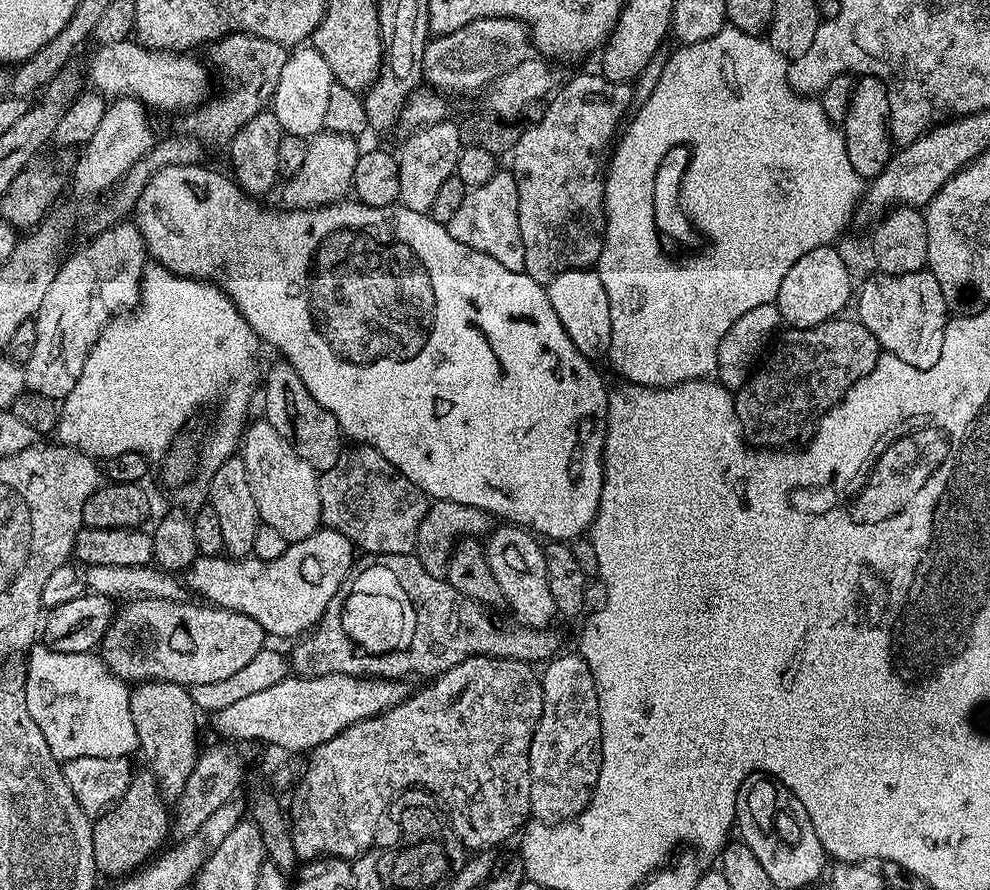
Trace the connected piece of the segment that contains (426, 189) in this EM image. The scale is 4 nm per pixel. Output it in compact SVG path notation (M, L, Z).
M445 118L436 124L428 124L414 132L407 133L404 145L398 151L398 186L400 187L399 203L410 210L431 213L434 197L446 178L456 175L460 157L460 125Z

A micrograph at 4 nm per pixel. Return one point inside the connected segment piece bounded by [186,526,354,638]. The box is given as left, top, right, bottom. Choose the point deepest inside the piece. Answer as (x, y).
(287, 596)

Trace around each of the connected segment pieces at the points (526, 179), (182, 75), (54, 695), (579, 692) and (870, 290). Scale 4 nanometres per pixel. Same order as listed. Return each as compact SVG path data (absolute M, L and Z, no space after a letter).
M603 74L595 75L576 76L564 89L561 87L547 101L548 109L540 121L515 137L510 153L510 171L518 186L524 271L545 286L566 270L592 268L604 249L602 161L633 98L628 84L615 84Z
M129 38L122 42L101 44L95 49L92 61L88 64L88 76L92 79L91 87L108 98L135 98L149 109L152 108L184 108L195 110L209 99L209 69L199 64L190 54L173 54L168 50L145 50L135 39Z
M36 646L28 653L26 663L26 706L30 710L30 718L34 718L38 730L42 730L46 746L50 746L57 760L131 757L132 751L137 751L138 734L134 730L134 718L130 718L129 685L119 680L99 655L92 652L62 654L53 648Z
M557 655L547 661L544 669L540 682L544 691L542 714L530 742L530 806L535 819L545 824L558 824L562 820L574 820L592 801L602 766L602 726L598 714L596 683L590 674L590 666L586 666L580 655Z
M927 270L897 276L876 274L873 277L858 288L860 301L856 308L860 311L860 323L874 334L887 355L902 358L902 362L915 368L930 367L940 357L944 328L950 319L950 309L944 300L942 286L938 286L938 278Z

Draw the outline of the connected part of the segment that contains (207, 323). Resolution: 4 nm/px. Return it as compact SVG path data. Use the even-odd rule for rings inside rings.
M148 262L144 265L144 279L138 288L138 304L139 300L140 309L137 310L136 316L130 317L129 320L113 319L94 342L94 346L86 358L86 366L82 366L82 374L78 377L78 382L74 382L74 390L70 390L70 394L66 394L60 404L60 421L56 427L55 435L61 445L74 448L78 452L84 452L87 456L100 462L107 462L112 456L125 454L126 451L136 451L147 458L160 455L163 457L176 444L181 433L185 431L184 423L203 404L208 404L211 400L220 400L220 413L216 416L216 433L212 436L212 449L208 452L209 469L215 470L241 447L244 429L250 420L248 407L252 404L252 387L255 386L256 380L258 384L258 372L256 376L258 341L254 330L246 322L246 318L242 318L242 314L234 306L231 298L215 284L207 280L191 280L188 276L179 276L155 262Z

